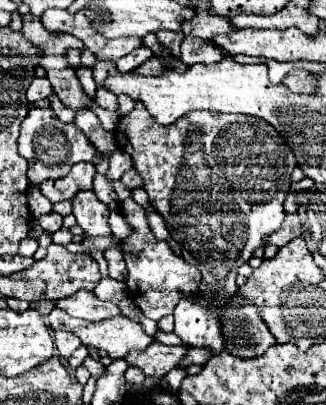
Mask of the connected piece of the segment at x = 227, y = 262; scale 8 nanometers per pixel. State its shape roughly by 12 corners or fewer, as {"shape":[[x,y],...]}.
{"shape":[[261,118],[119,120],[149,204],[203,274],[175,306],[223,350],[237,268],[285,220],[295,156]]}

